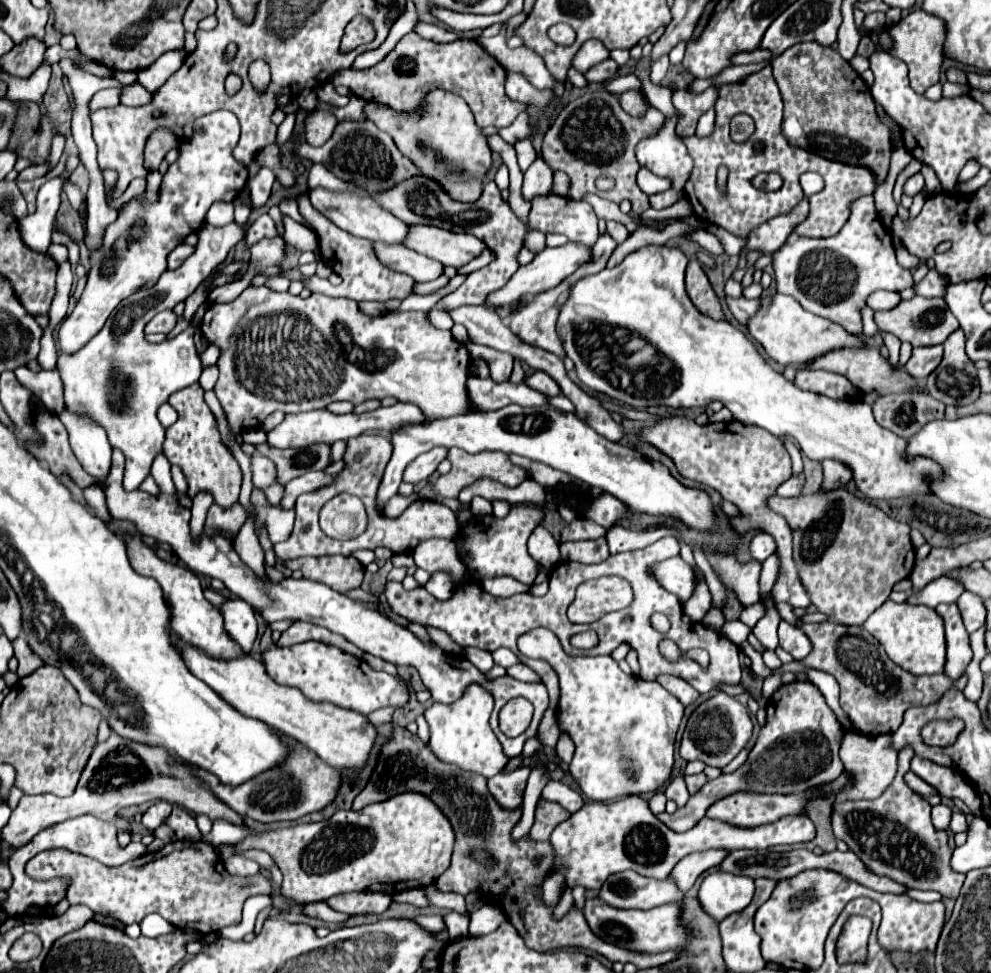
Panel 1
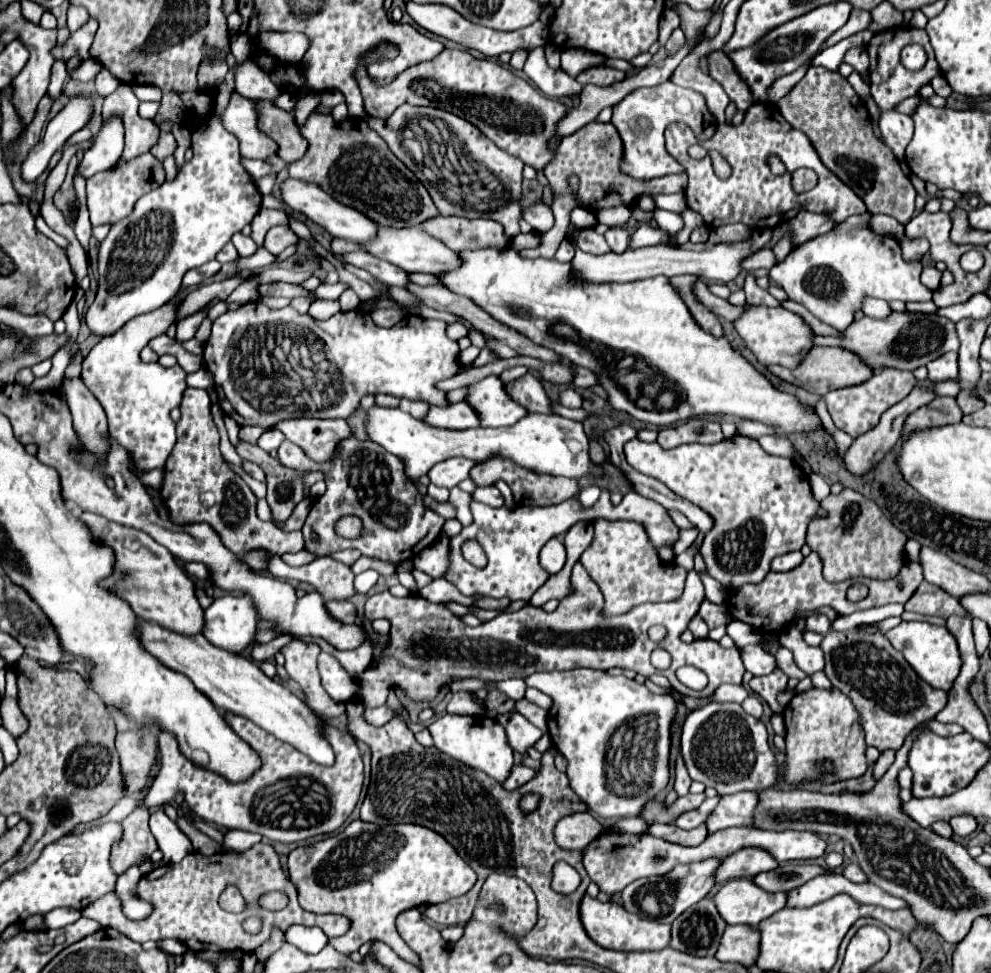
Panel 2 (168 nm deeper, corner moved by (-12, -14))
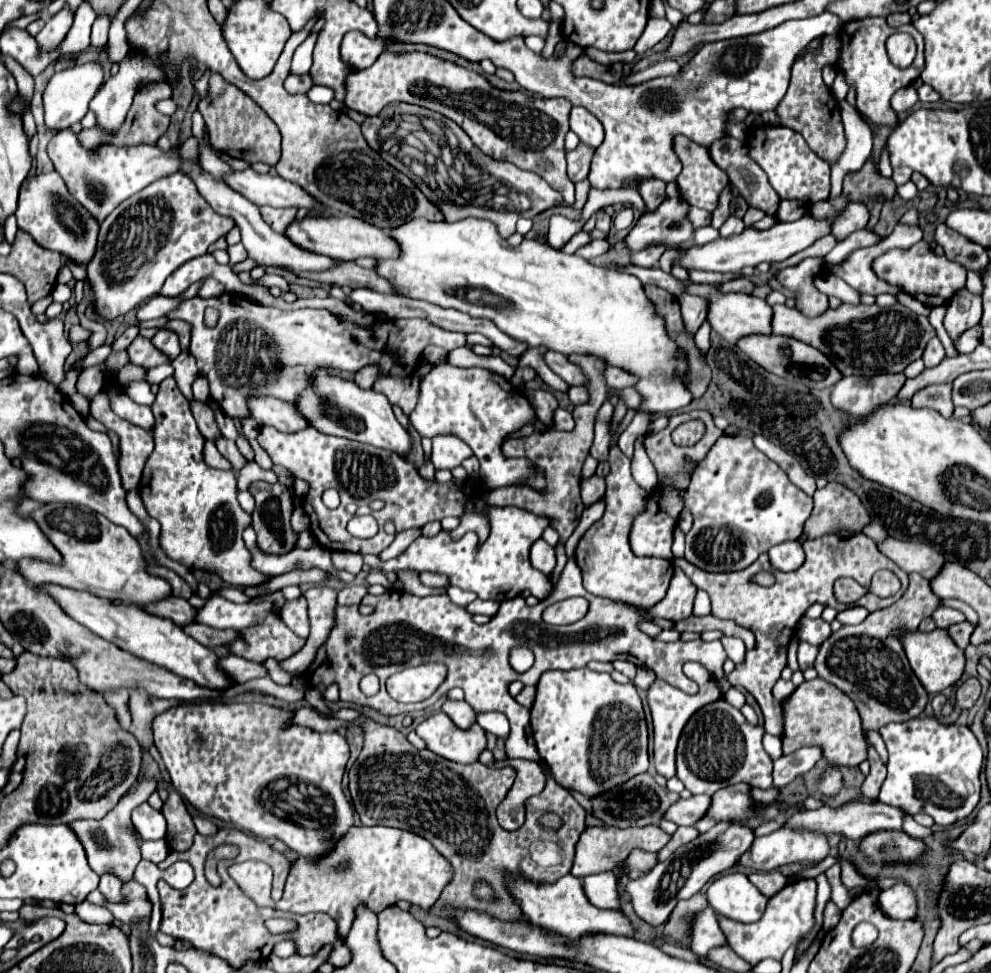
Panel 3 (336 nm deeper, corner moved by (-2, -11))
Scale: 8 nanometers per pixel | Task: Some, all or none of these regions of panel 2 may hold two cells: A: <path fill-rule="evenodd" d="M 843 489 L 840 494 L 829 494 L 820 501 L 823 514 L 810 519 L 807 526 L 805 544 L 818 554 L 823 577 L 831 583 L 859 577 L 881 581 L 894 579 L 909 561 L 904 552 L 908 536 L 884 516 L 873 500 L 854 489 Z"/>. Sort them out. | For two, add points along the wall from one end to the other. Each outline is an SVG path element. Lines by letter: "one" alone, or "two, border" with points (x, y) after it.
A: one

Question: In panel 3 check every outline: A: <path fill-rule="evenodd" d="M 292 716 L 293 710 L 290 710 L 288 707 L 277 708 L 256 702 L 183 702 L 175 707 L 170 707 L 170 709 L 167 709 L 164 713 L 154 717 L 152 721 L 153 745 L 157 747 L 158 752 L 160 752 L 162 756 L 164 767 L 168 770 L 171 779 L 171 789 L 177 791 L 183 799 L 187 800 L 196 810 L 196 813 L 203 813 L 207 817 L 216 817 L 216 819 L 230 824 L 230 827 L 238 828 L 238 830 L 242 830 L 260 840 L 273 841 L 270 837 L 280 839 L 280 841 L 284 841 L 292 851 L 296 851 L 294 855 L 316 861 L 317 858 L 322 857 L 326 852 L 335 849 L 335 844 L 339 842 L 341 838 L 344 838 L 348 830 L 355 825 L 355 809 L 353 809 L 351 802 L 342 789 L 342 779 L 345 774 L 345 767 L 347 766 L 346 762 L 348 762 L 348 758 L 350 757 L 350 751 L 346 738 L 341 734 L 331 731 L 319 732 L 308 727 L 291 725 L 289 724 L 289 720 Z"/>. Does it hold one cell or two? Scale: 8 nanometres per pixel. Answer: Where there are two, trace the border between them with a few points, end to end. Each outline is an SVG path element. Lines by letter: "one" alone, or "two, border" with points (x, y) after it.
A: one

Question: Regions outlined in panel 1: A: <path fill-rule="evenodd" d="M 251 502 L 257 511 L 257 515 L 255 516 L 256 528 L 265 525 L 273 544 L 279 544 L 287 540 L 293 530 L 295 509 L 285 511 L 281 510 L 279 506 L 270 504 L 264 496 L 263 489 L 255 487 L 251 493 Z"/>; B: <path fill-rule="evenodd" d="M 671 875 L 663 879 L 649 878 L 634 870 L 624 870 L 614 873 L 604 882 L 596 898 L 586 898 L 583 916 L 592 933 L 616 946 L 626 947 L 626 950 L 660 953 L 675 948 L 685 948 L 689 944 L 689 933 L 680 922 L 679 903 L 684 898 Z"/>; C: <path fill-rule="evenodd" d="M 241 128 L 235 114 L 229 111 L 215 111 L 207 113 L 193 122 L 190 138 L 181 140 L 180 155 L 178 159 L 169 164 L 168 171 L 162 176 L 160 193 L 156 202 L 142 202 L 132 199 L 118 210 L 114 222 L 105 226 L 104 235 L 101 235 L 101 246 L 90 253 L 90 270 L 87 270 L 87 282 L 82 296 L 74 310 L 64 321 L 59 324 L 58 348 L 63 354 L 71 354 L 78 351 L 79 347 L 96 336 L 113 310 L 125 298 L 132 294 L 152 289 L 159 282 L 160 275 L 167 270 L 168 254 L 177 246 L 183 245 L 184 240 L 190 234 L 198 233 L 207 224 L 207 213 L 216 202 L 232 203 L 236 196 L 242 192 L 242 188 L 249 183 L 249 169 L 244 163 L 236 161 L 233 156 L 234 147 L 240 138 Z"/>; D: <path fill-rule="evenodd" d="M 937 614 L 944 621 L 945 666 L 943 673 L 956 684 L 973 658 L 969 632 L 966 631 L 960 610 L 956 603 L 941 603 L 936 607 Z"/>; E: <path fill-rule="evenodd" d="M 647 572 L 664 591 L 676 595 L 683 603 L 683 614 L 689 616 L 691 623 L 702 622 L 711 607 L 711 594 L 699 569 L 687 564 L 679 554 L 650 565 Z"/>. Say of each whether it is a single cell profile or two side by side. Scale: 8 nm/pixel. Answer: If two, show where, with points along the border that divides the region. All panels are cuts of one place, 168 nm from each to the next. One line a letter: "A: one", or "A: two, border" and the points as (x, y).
A: one
B: two, border (598, 897), (602, 898), (609, 905), (620, 908), (649, 909), (671, 901), (679, 902)
C: one
D: one
E: two, border (694, 568), (693, 589), (685, 603)

